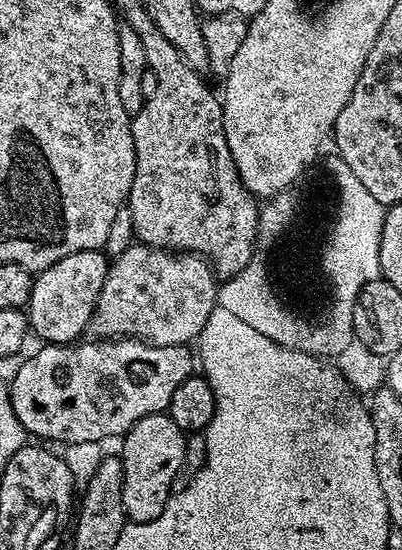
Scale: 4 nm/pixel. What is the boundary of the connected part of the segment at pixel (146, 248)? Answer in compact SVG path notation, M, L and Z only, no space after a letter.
M133 245L113 256L106 269L106 280L90 318L89 334L100 339L141 339L154 347L186 345L197 340L218 301L219 284L215 272L201 255L171 253L149 245Z

